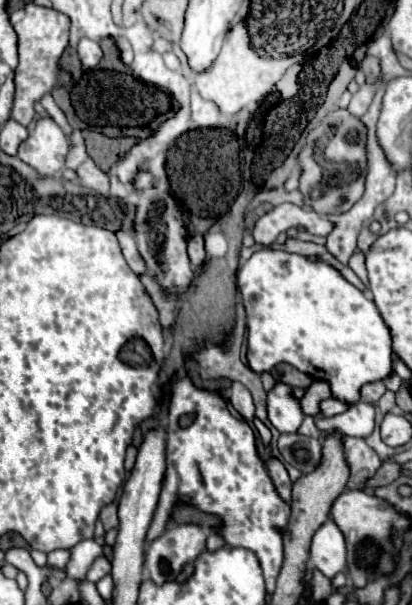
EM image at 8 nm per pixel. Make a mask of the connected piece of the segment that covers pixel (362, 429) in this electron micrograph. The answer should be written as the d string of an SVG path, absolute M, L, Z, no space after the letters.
M355 403L341 415L315 419L315 425L327 433L337 431L351 437L367 437L375 425L375 411L369 403Z

